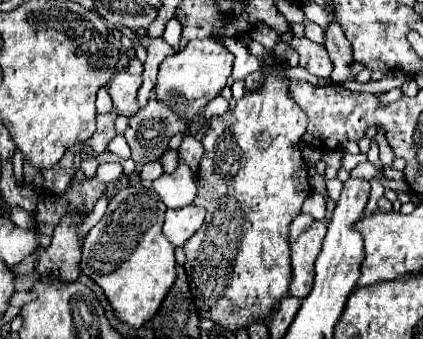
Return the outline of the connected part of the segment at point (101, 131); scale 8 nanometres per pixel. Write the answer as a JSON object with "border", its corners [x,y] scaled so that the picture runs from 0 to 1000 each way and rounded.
{"border":[[[270,322],[260,333],[246,333],[246,339],[232,339],[236,351],[227,357],[227,386],[217,398],[217,416],[213,416],[213,440],[222,451],[246,451],[255,422],[274,404],[274,381],[270,381],[270,357],[274,357],[274,333]]]}

